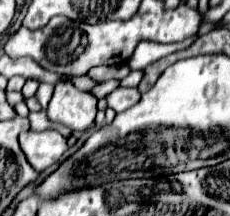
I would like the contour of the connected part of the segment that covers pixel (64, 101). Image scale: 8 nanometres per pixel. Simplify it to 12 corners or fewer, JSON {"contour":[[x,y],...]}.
{"contour":[[57,83],[47,115],[73,131],[95,121],[97,99]]}

